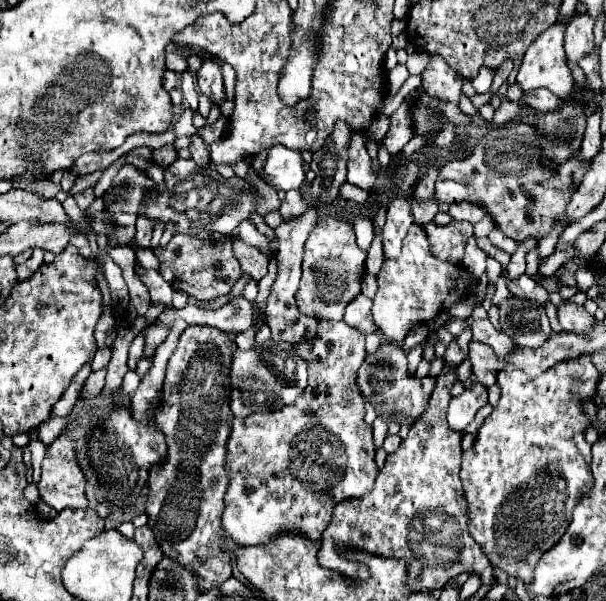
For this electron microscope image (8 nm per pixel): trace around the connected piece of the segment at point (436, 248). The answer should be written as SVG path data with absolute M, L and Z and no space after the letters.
M429 222L423 228L425 232L429 232L427 236L429 236L431 253L434 256L462 265L467 238L473 236L473 224L451 222L447 226L437 226L435 222Z

